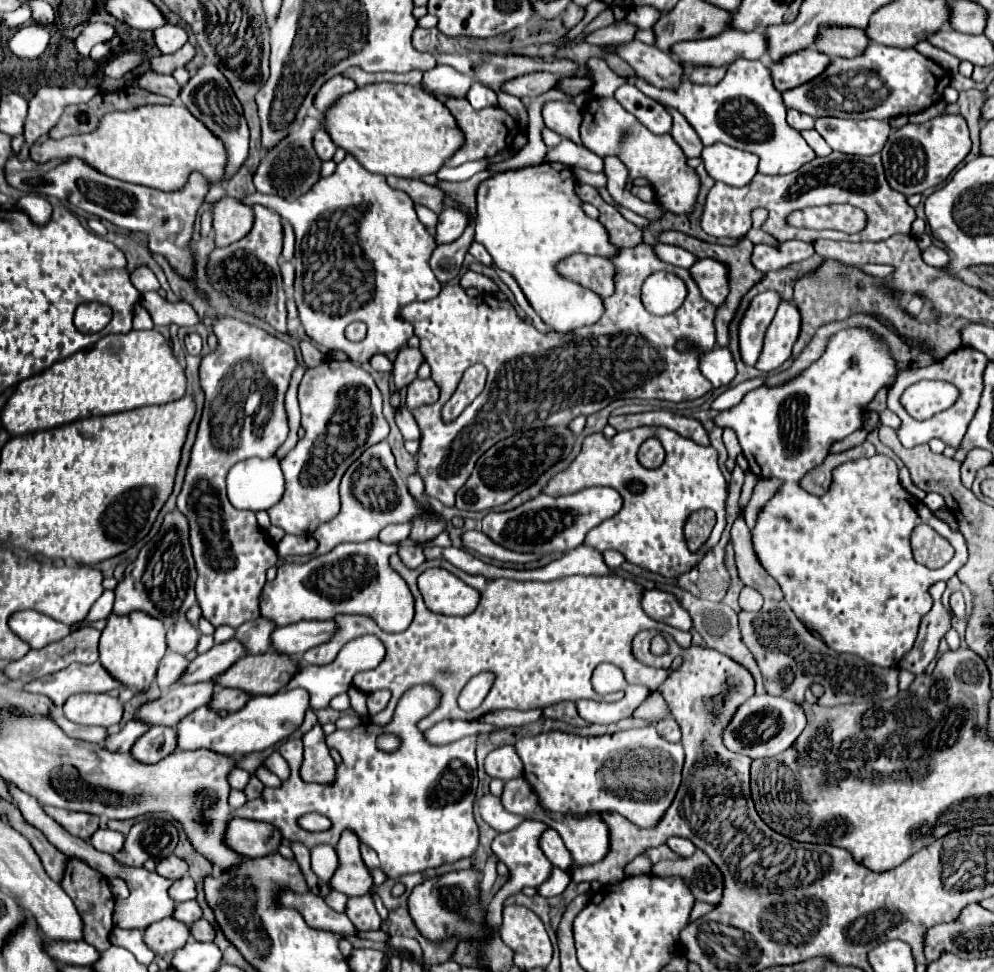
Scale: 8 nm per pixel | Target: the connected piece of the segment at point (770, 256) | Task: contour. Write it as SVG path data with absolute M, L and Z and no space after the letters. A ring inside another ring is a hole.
M788 240L780 242L778 246L756 244L752 252L752 264L756 266L756 270L766 274L770 270L780 270L784 266L792 266L800 260L806 260L812 254L814 254L812 244L802 240Z

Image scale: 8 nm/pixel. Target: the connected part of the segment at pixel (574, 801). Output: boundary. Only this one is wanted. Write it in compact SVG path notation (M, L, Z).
M654 726L606 734L598 738L580 738L564 732L548 732L526 737L514 744L516 754L524 765L524 778L540 796L540 804L552 812L562 814L588 814L588 812L620 812L630 822L642 828L654 826L680 786L680 772L684 764L682 744L666 742L656 734Z

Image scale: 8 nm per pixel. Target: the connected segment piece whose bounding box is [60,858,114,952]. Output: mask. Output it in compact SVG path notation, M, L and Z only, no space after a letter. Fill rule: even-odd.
M72 858L72 860L68 860L60 886L72 898L74 906L80 912L80 918L84 922L84 942L88 942L90 946L94 946L100 952L108 950L108 946L110 946L108 936L112 932L112 908L114 908L114 898L108 888L108 880L98 870L90 868L86 862Z

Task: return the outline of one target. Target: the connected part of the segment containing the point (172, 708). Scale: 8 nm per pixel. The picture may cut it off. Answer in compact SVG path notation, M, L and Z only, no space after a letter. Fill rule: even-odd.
M212 682L172 686L172 690L164 692L160 698L142 704L136 710L134 718L140 718L140 722L152 722L152 726L176 728L180 718L184 718L188 710L196 710L196 706L204 706L214 694L214 690L216 686Z

